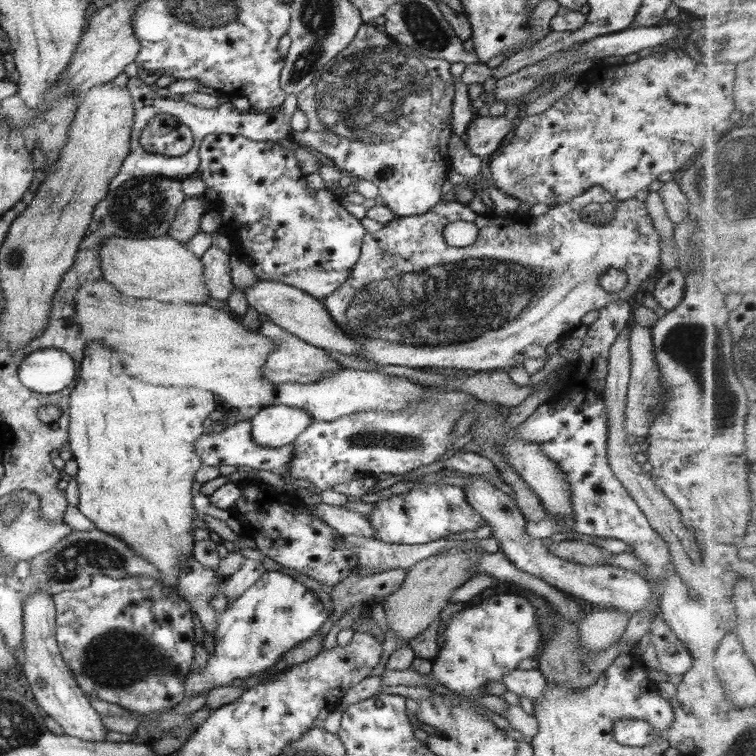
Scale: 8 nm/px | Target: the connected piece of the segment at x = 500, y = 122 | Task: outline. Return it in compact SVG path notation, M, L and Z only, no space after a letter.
M476 116L467 127L464 134L465 147L474 156L484 158L494 154L513 129L512 120L507 120L506 116L491 117Z

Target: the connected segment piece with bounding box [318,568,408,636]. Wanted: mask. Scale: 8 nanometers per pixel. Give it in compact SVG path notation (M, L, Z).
M401 568L386 569L372 575L358 575L354 572L346 579L342 579L342 582L328 589L335 609L322 624L318 633L326 636L334 622L358 602L369 603L372 598L376 601L385 600L395 590L398 590L398 587L404 582L407 571Z

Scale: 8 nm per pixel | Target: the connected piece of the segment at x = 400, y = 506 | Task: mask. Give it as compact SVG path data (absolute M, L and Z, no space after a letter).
M444 482L420 484L406 494L390 496L374 503L376 508L372 508L367 518L375 531L375 540L387 544L422 545L486 525L482 516L465 499L462 487L446 485Z

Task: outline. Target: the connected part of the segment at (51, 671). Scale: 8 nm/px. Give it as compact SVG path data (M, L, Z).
M34 592L23 604L24 664L23 671L31 688L31 697L64 729L64 734L88 742L106 742L107 728L101 714L90 705L88 695L78 686L76 677L62 658L56 641L56 613L52 595Z

